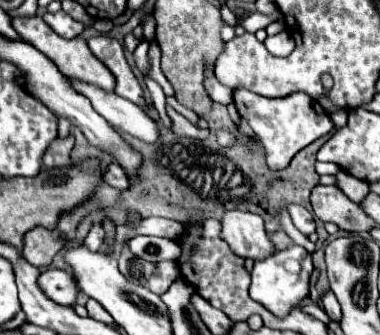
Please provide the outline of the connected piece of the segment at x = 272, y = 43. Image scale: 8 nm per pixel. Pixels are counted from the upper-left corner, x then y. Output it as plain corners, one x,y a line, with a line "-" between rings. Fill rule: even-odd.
282,31
282,33
274,35
274,37
268,37
264,41
264,45
272,55
278,55
278,57
286,57
286,55
290,55
294,51
294,41
292,41
288,31

